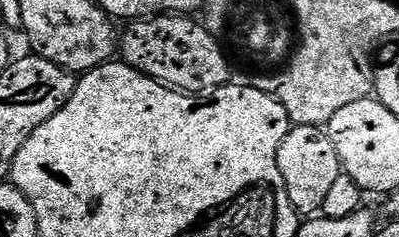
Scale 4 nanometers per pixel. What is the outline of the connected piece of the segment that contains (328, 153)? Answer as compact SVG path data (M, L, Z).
M313 126L292 127L285 142L281 142L281 150L277 150L277 166L281 170L289 202L300 214L318 213L322 209L325 197L329 195L334 180L341 175L337 150L333 150L330 136L323 128Z

